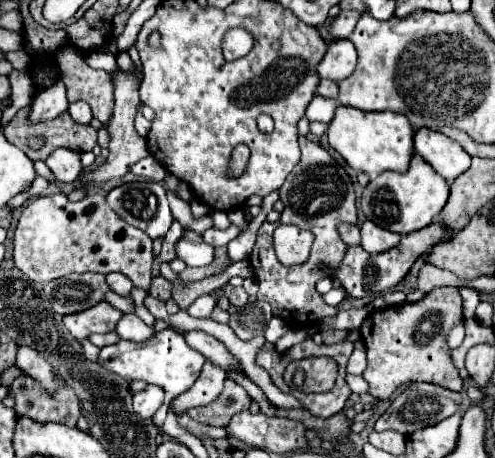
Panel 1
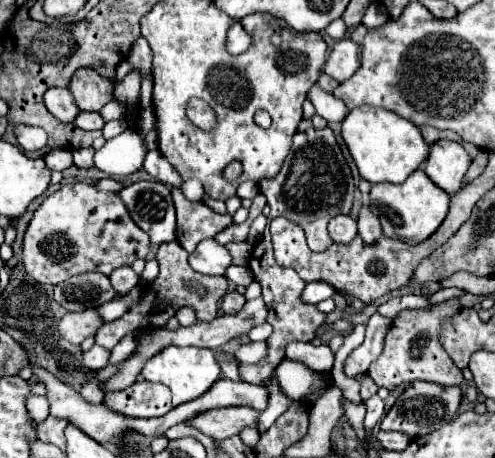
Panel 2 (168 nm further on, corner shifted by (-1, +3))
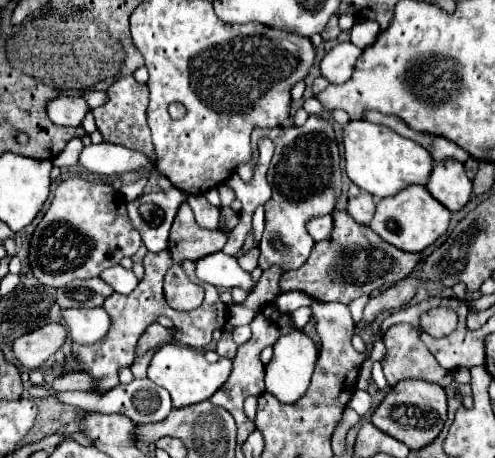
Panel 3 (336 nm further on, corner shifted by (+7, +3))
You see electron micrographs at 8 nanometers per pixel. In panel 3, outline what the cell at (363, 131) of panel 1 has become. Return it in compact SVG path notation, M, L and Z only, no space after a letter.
M352 120L344 128L344 158L346 158L346 174L348 178L360 186L362 190L370 192L376 198L396 196L400 190L420 184L426 186L428 176L434 168L434 162L426 148L420 144L402 138L394 130L370 124L366 120Z

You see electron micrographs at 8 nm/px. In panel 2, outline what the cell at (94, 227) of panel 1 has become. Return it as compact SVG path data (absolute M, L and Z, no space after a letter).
M76 182L74 186L66 184L48 198L44 198L44 202L34 210L32 220L22 238L24 270L28 276L32 276L36 282L42 284L60 284L74 274L90 270L110 274L120 266L132 266L134 260L146 258L148 252L150 252L150 238L144 230L140 230L132 222L120 196L114 192L98 192L94 190L94 186L86 182Z

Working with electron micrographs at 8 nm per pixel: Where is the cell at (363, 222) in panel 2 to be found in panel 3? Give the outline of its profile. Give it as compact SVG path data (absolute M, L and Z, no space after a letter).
M360 194L348 200L348 212L358 224L370 224L374 210L376 210L376 202L374 202L374 196L370 194Z

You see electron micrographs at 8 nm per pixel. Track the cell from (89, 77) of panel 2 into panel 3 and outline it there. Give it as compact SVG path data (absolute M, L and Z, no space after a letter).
M86 92L84 100L88 102L90 108L98 108L98 106L104 106L108 102L108 94L106 92Z

